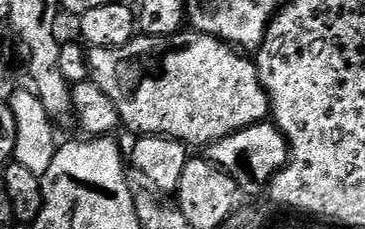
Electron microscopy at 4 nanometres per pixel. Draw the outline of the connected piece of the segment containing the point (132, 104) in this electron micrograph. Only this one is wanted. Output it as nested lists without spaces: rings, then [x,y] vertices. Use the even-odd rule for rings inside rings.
[[[180,32],[155,38],[136,36],[124,46],[93,46],[86,51],[85,61],[89,67],[90,81],[99,86],[101,92],[109,96],[109,100],[113,100],[122,125],[128,126],[135,136],[161,134],[165,138],[175,138],[191,148],[206,148],[212,142],[235,134],[246,126],[256,126],[270,115],[271,99],[267,97],[263,81],[259,79],[258,65],[252,59],[250,62],[246,53],[212,34],[190,33]]]

